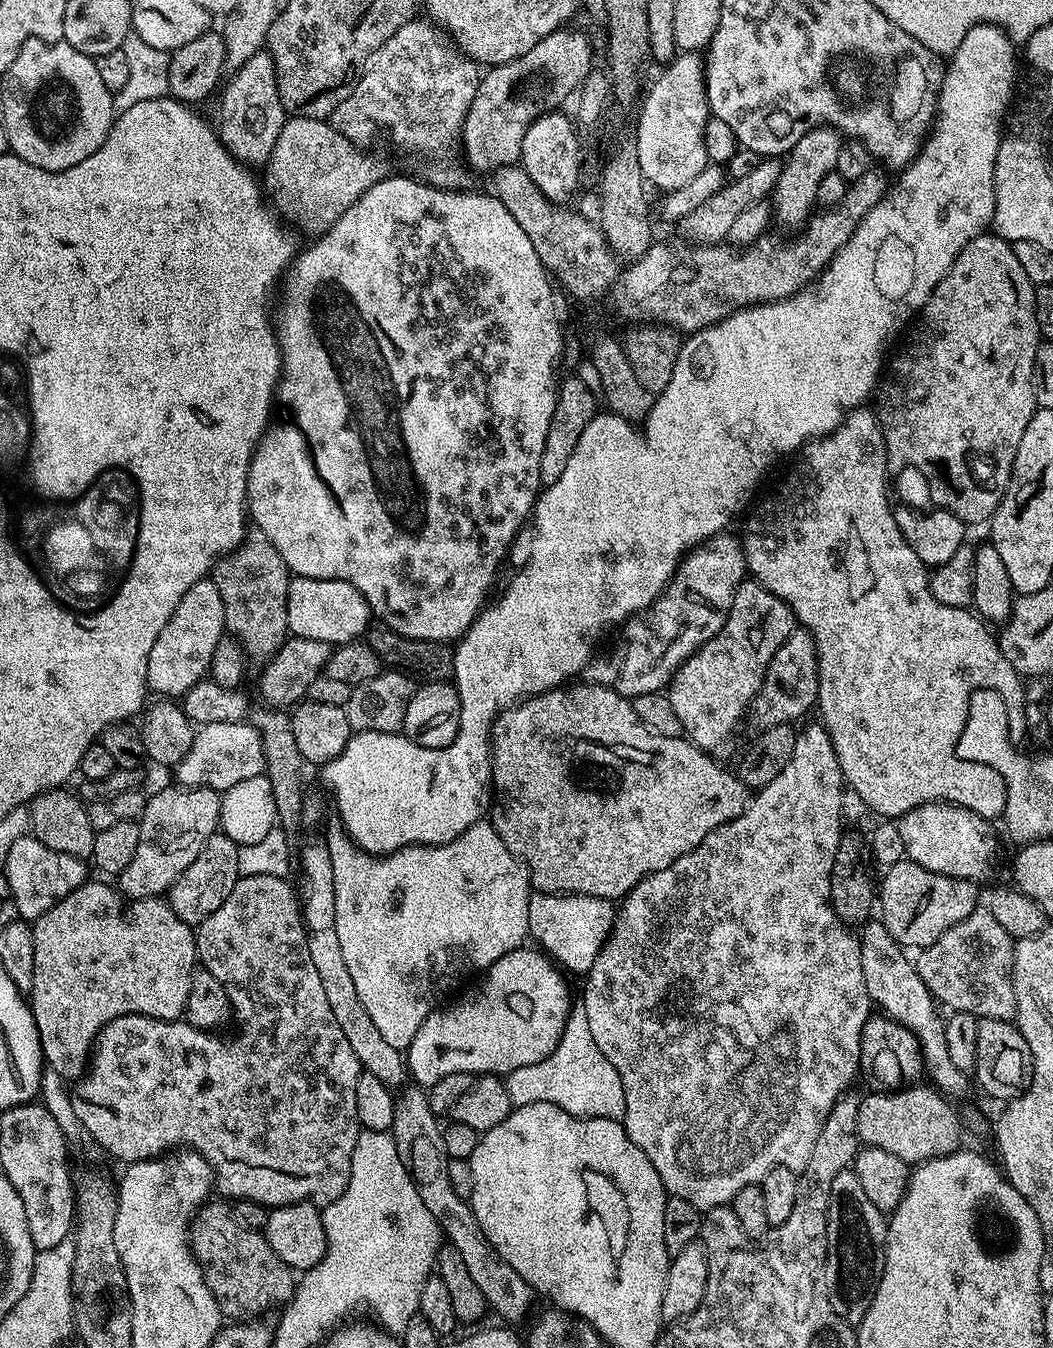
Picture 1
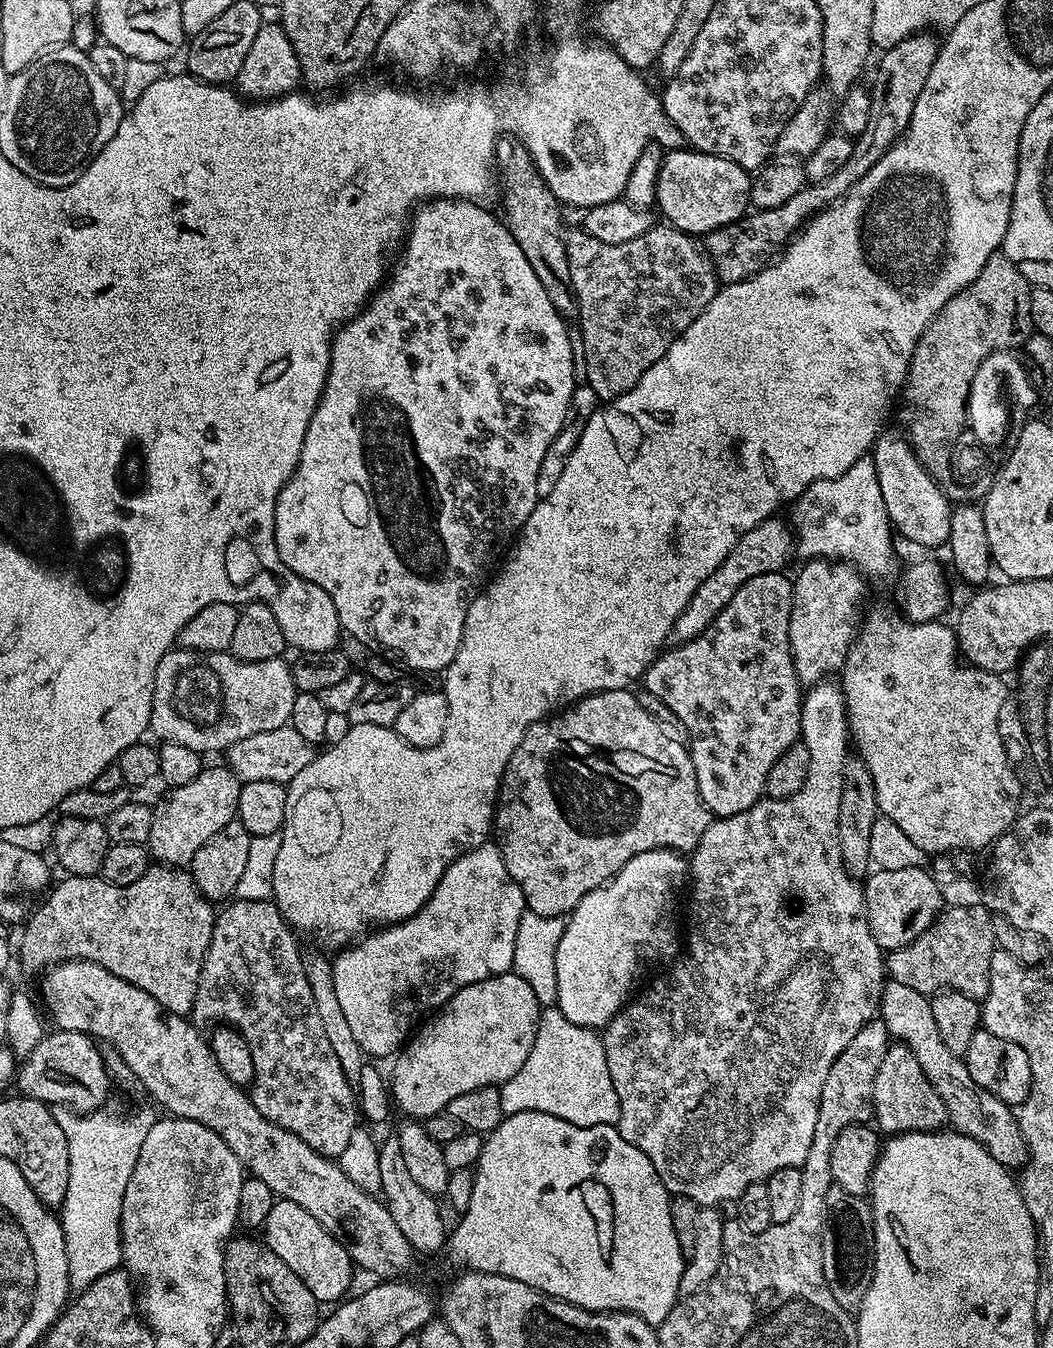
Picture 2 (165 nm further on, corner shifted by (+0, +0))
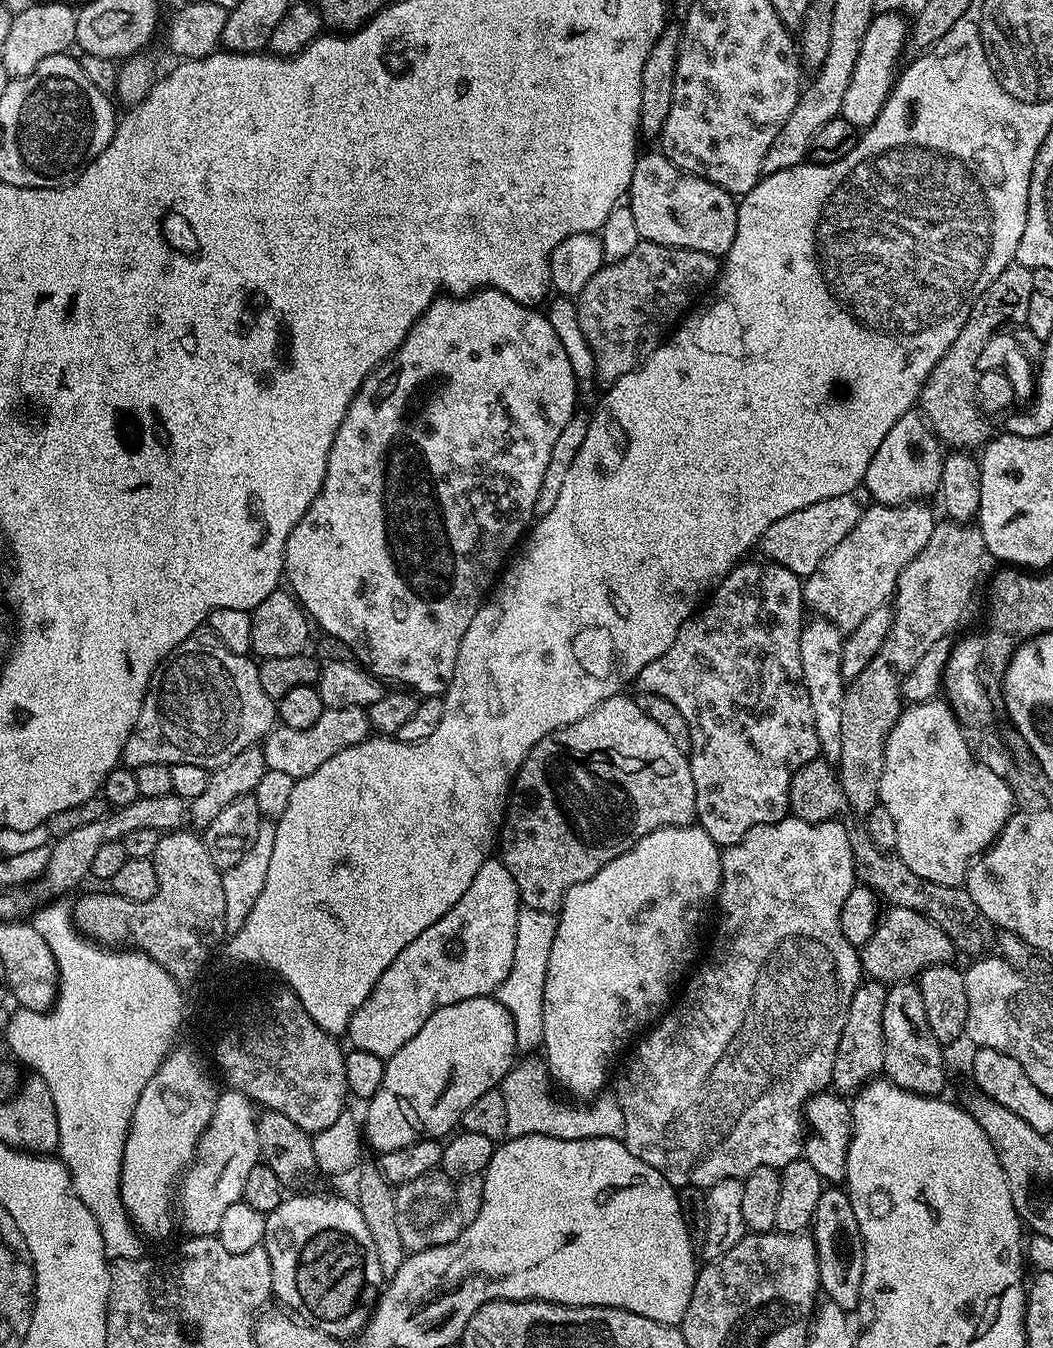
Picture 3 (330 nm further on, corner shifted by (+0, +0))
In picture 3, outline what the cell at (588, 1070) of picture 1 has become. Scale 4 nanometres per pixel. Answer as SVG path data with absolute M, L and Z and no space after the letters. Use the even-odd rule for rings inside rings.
M524 1058L513 1064L500 1084L502 1098L506 1098L506 1130L508 1136L542 1134L550 1138L563 1140L585 1140L586 1138L624 1139L626 1118L618 1106L615 1095L601 1094L585 1108L575 1108L572 1104L563 1104L552 1097L553 1081L548 1075L548 1065L543 1059Z

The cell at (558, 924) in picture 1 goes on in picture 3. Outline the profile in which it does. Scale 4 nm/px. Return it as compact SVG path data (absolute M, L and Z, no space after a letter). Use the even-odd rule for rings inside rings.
M521 907L518 914L518 934L514 934L514 962L510 974L503 980L494 995L506 1006L514 1018L514 1038L517 1049L524 1054L541 1047L544 1042L544 987L546 970L550 966L550 950L554 946L557 917L551 912Z

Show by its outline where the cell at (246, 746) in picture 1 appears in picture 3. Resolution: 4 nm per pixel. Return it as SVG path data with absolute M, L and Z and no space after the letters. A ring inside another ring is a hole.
M346 706L345 708L325 708L322 718L314 722L314 726L306 726L306 730L290 730L283 726L273 727L264 737L264 766L267 770L278 770L282 774L290 774L296 781L306 774L314 774L322 762L334 758L334 754L342 754L350 746L358 746L369 739L368 713L365 709Z

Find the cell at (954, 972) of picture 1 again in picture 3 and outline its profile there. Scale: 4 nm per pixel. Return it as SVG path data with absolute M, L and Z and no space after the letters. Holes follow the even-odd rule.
M889 907L877 920L874 934L870 934L870 938L859 949L859 954L863 975L879 980L885 986L891 986L919 977L920 972L930 966L949 963L957 955L957 950L952 945L952 940L946 938L946 934L942 930L938 930L938 926L934 926L934 922L930 922L922 914L918 914L914 910L906 910L905 908Z

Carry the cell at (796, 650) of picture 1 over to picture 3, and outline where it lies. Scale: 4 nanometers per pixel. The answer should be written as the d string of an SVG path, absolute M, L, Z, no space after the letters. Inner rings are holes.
M913 502L899 504L897 508L889 504L869 503L864 509L862 518L858 518L858 526L822 558L818 570L810 574L804 581L804 603L809 613L815 614L821 620L829 620L835 628L847 634L867 618L873 610L885 607L893 599L896 591L896 583L902 574L902 570L911 562L930 542L930 534L936 528L938 517L927 508L927 503Z

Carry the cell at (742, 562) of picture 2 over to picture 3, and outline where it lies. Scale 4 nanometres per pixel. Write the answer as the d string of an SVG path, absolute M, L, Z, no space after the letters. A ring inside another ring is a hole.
M861 486L850 494L842 494L838 498L826 498L822 502L814 502L814 506L806 506L802 510L794 510L794 514L786 514L786 518L778 518L766 534L762 534L758 548L771 563L781 564L801 578L807 578L818 570L822 558L858 526L858 518L862 518L864 509L869 503L868 489Z

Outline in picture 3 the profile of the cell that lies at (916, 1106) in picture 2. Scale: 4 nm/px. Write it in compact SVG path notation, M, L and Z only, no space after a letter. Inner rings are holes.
M901 982L891 985L886 994L886 1006L882 1006L882 1038L884 1039L883 1075L902 1090L910 1090L919 1096L939 1097L944 1088L945 1049L934 1038L930 1021L926 1018L926 1006L922 1006L920 985Z

